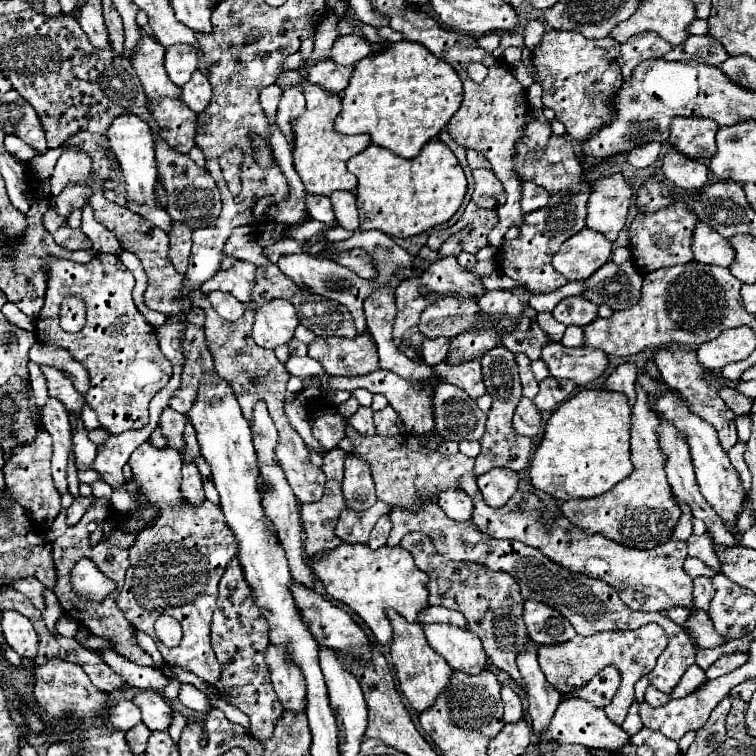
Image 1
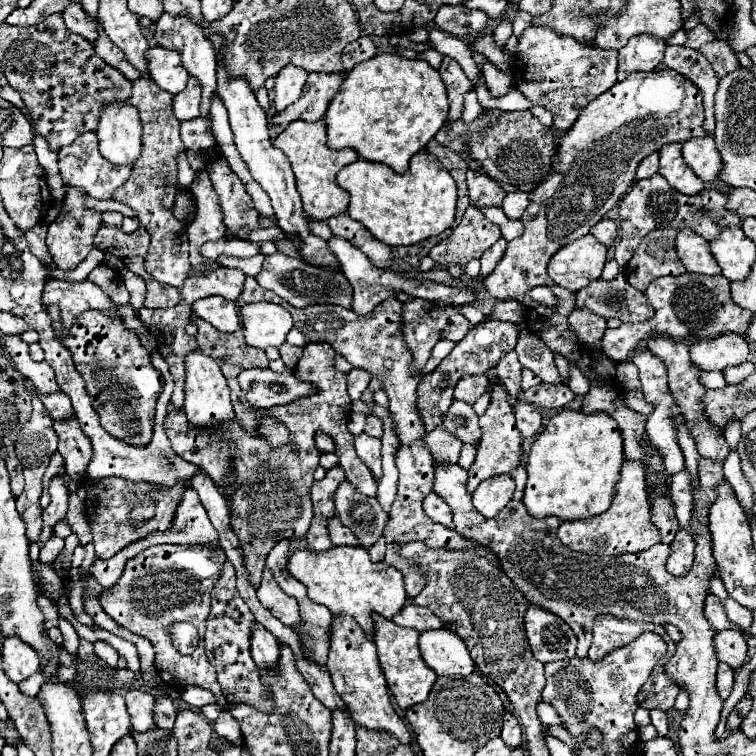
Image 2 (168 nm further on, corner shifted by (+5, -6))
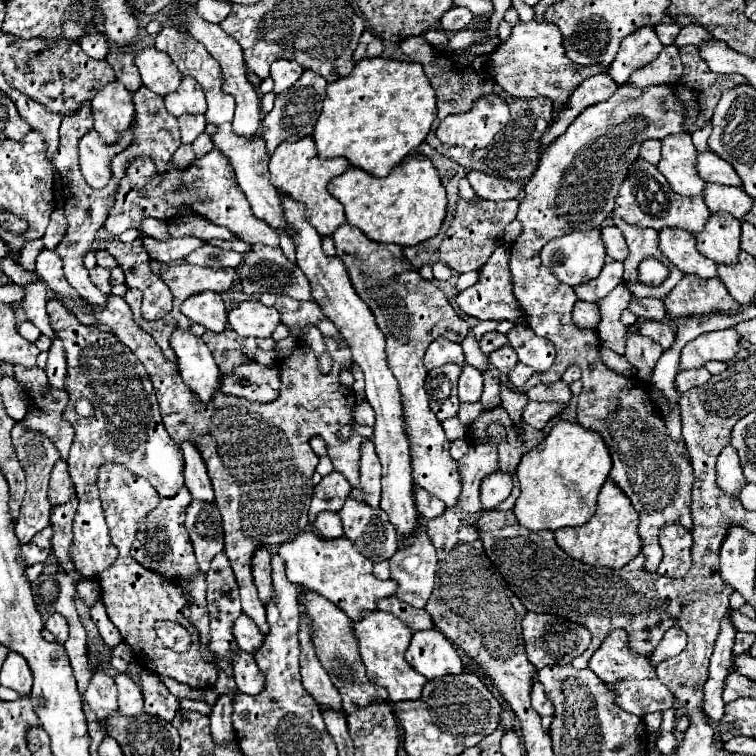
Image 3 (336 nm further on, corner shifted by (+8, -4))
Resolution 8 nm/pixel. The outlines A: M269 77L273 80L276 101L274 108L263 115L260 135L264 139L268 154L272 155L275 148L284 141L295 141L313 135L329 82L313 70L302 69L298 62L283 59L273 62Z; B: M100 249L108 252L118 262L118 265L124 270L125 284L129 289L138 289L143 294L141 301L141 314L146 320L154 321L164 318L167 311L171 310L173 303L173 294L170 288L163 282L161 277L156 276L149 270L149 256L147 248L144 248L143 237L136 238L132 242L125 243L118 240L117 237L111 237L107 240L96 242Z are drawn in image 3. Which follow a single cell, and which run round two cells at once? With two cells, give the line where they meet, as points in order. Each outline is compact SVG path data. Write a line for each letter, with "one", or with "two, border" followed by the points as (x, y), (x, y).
A: two, border (304, 69), (291, 86), (276, 95)
B: one

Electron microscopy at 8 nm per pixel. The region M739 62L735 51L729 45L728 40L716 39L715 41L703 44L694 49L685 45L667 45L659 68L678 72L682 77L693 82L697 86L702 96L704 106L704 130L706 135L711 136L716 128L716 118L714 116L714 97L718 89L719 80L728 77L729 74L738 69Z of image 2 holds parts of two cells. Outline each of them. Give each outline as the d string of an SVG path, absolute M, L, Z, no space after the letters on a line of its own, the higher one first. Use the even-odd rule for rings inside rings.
M716 39L708 42L697 48L697 52L709 61L718 80L728 77L738 69L739 62L728 40Z
M667 45L659 68L678 72L697 86L704 106L704 130L706 135L711 136L716 128L714 97L719 80L709 61L697 49L685 45Z

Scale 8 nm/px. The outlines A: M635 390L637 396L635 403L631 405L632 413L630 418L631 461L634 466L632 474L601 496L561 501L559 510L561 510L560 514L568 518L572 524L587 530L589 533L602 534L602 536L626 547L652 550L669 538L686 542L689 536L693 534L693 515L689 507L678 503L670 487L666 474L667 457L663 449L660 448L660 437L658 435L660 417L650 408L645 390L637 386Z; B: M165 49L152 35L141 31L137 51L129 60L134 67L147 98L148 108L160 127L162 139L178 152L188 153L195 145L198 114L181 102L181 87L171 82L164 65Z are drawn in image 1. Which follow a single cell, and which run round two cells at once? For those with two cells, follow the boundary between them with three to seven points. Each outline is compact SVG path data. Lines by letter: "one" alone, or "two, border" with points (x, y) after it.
A: two, border (682, 506), (680, 508), (681, 513), (673, 529), (673, 537)
B: two, border (180, 99), (165, 97), (160, 98), (156, 102), (147, 102)

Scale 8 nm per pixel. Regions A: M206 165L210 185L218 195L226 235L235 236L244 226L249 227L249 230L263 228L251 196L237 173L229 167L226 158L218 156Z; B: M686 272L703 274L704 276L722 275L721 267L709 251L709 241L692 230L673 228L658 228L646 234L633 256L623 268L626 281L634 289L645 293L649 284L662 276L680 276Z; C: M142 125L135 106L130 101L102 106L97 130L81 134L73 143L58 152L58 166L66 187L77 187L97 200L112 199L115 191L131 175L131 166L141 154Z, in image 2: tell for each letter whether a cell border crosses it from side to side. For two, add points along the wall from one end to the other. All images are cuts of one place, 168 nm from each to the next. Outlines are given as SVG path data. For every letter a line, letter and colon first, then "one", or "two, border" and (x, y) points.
A: one
B: two, border (678, 230), (674, 237), (673, 245), (676, 258), (686, 271)
C: two, border (95, 131), (98, 151), (110, 162), (128, 164), (130, 166)

